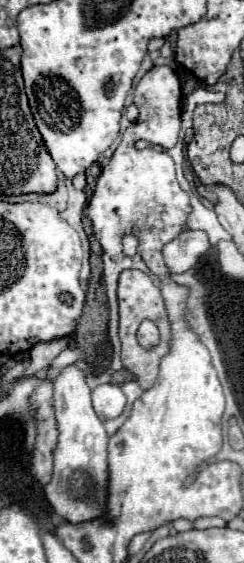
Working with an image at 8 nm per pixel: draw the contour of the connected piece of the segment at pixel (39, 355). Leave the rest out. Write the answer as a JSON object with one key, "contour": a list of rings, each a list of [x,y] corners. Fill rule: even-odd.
{"contour":[[[59,338],[59,340],[51,340],[51,342],[39,342],[31,348],[31,354],[33,354],[33,360],[31,360],[31,366],[27,370],[27,374],[37,374],[39,370],[47,368],[53,358],[65,350],[69,346],[69,340],[67,338]]]}

